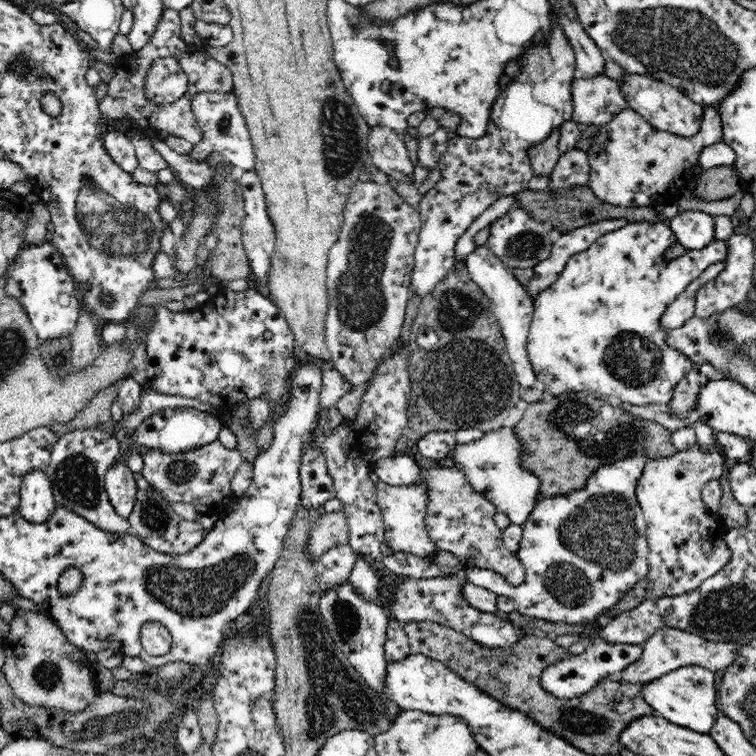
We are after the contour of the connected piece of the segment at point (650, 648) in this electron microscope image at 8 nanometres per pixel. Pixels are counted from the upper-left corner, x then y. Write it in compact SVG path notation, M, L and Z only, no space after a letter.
M662 628L643 642L643 654L632 665L628 665L626 669L621 670L616 678L620 681L627 682L650 682L664 674L676 670L681 666L698 665L704 669L710 669L712 672L716 670L724 670L730 666L735 658L739 656L740 650L744 643L742 642L712 642L708 639L696 636L690 632L674 628Z

